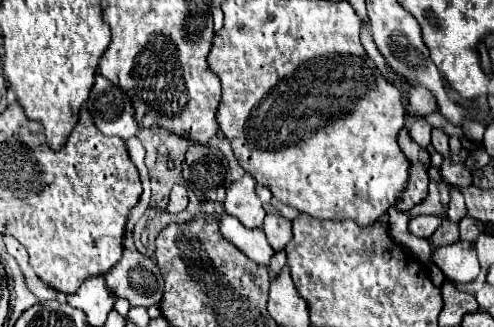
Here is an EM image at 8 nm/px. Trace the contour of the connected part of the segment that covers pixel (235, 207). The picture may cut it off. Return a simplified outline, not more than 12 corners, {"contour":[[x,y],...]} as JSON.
{"contour":[[244,174],[226,190],[226,214],[248,228],[262,226],[266,216]]}

